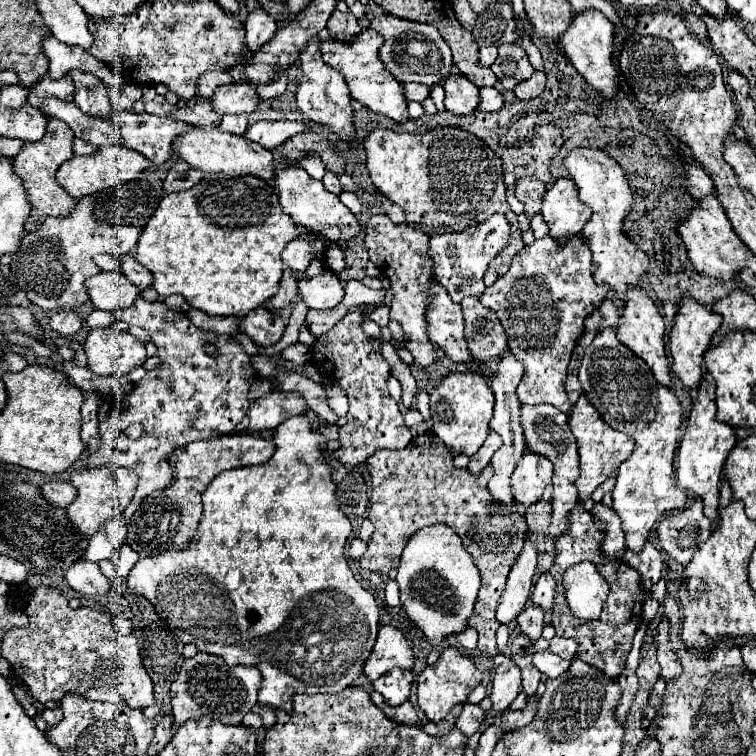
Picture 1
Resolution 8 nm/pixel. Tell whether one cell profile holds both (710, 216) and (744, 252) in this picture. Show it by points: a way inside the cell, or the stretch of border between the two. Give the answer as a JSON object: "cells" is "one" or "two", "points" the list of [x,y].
{"cells":"one","points":[[727,234]]}

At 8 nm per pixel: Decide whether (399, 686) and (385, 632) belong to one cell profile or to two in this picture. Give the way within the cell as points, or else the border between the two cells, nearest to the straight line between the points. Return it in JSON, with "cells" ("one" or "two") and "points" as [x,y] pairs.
{"cells":"two","points":[[373,682],[377,681],[382,675],[385,675],[386,673],[389,673],[393,670],[412,670]]}

